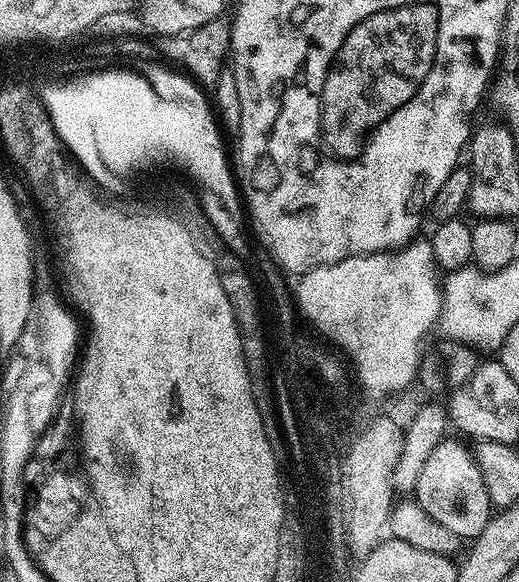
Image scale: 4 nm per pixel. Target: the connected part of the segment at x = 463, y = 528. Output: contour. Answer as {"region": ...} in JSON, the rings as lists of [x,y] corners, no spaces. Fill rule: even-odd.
{"region":[[[454,438],[444,439],[437,449],[433,449],[429,461],[425,461],[425,469],[421,469],[421,477],[417,477],[413,499],[425,513],[429,513],[429,517],[433,517],[433,521],[445,525],[445,529],[459,536],[460,540],[474,541],[491,520],[493,504],[472,448]]]}

